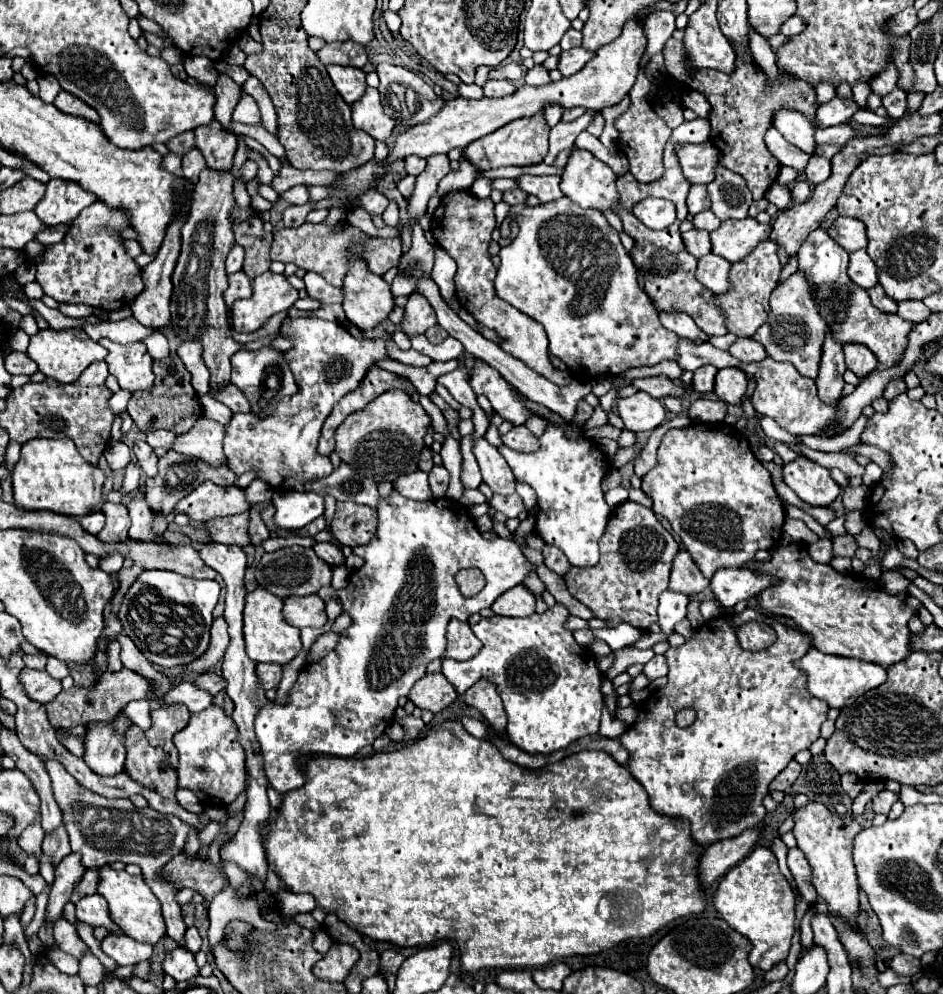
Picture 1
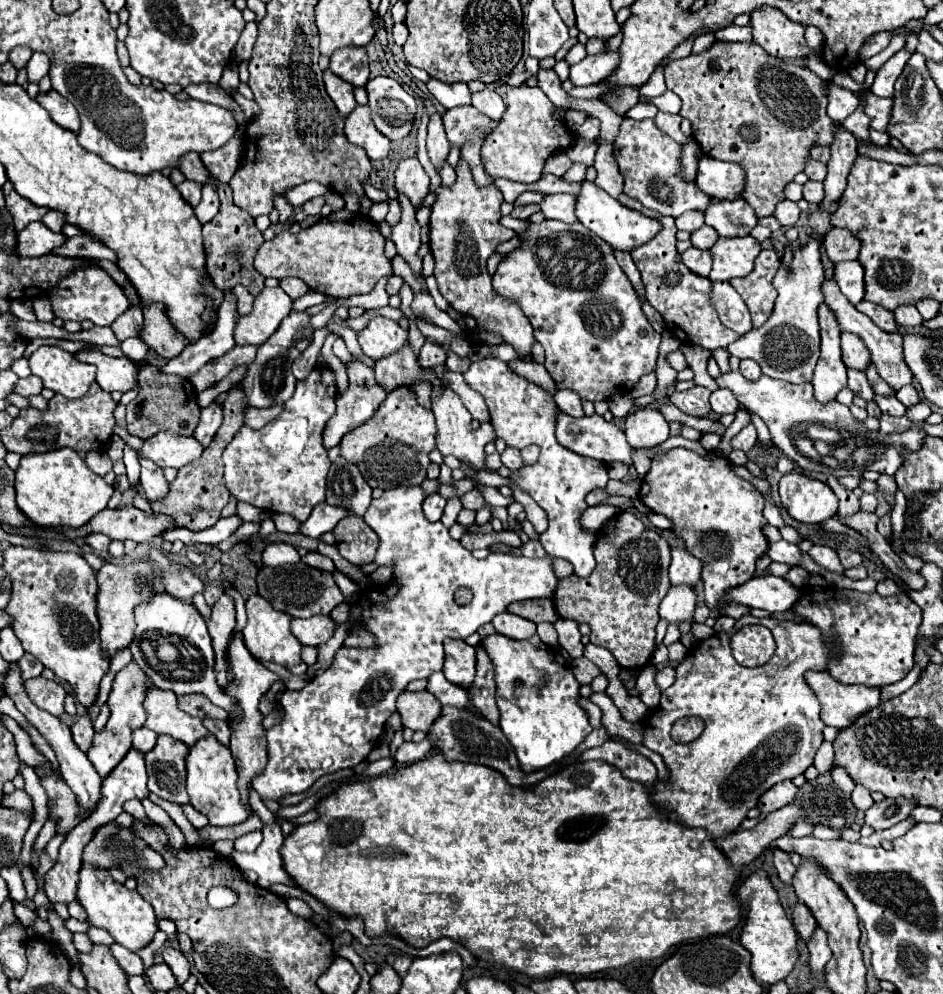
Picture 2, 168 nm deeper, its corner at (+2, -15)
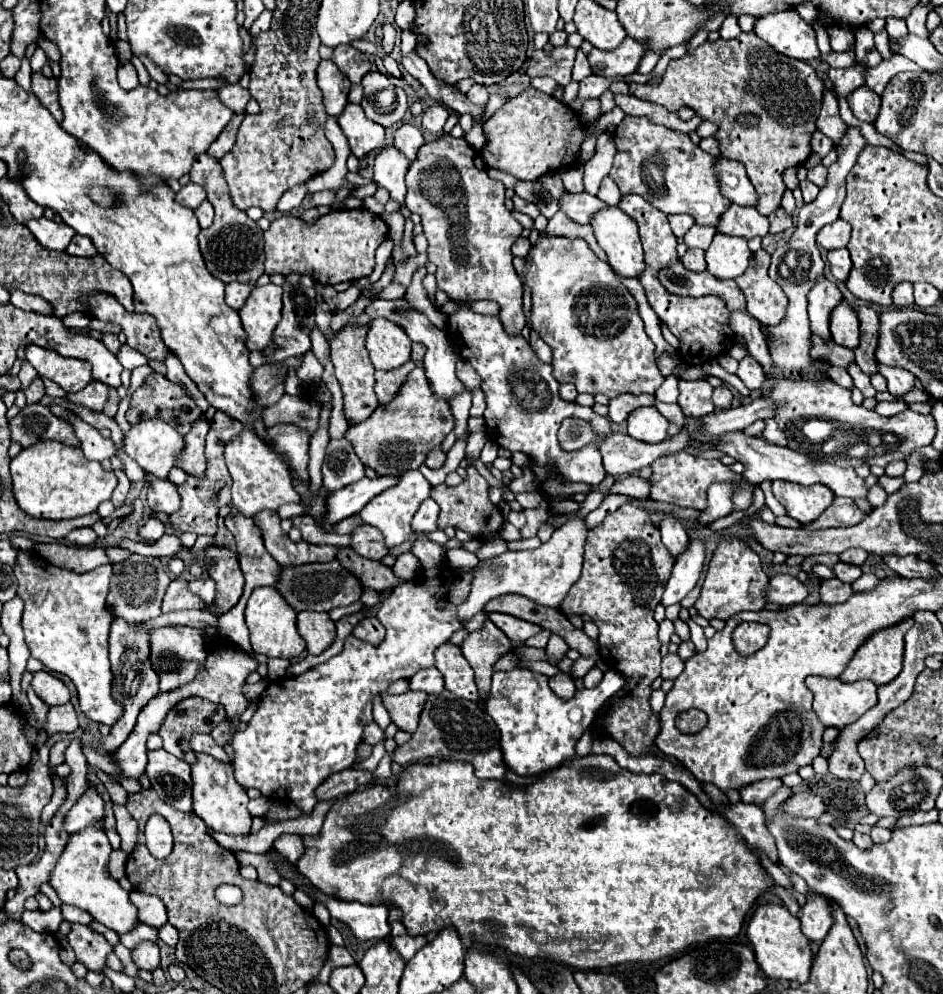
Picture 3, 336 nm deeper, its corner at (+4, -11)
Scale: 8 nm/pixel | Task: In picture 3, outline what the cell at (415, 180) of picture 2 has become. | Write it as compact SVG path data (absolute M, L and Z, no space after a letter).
M403 124L397 128L395 132L395 146L409 158L409 162L413 162L413 158L417 156L417 150L425 144L423 134L417 126L413 124Z

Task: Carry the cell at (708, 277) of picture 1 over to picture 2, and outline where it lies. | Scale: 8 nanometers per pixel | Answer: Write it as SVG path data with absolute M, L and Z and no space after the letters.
M711 282L711 306L727 328L735 330L737 334L745 334L751 330L747 304L729 282Z

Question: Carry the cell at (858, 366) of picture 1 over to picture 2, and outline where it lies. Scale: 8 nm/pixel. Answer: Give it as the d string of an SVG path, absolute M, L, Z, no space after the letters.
M841 334L841 350L843 350L843 362L847 368L855 370L867 370L871 364L871 356L867 348L863 346L861 338L855 334Z

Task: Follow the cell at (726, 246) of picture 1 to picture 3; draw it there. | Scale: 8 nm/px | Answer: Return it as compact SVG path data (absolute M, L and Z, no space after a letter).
M717 232L711 248L705 252L707 272L717 278L737 278L749 266L751 250L747 248L745 238L733 238Z

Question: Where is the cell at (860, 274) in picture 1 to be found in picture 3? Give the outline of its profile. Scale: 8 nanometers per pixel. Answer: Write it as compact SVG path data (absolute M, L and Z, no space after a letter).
M839 248L839 250L831 250L829 254L827 254L827 260L829 260L829 264L831 264L831 274L837 278L837 280L841 280L841 282L845 282L845 278L849 276L849 270L851 270L851 258L849 258L849 250L847 248Z

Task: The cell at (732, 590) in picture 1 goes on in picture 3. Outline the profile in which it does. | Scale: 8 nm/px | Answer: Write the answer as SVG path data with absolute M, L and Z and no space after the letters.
M775 574L769 580L769 588L767 594L769 602L777 602L781 606L789 606L789 604L799 604L809 596L809 590L803 582L799 582L797 578L789 576L789 574Z

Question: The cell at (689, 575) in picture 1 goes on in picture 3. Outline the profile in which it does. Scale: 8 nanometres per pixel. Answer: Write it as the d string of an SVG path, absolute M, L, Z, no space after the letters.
M665 516L659 524L659 532L661 532L661 540L663 540L665 548L673 556L679 556L685 550L689 536L687 536L683 524L675 516Z

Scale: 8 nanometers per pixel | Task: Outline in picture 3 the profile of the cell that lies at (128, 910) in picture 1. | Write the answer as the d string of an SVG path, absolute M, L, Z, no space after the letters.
M97 826L71 834L63 854L59 856L55 868L49 876L49 884L55 888L55 892L63 904L71 904L81 910L87 910L103 926L115 930L117 934L125 934L139 920L137 920L137 908L129 900L129 892L125 892L119 886L119 882L109 876L107 864L109 864L111 850L113 848L109 844L109 838L105 836L105 830L101 830Z

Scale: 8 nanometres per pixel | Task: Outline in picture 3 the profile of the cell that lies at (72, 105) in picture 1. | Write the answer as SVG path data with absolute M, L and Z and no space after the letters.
M35 72L33 74L33 94L53 114L53 118L57 122L63 120L61 106L59 106L59 100L57 100L57 80L55 78L45 78L41 72Z

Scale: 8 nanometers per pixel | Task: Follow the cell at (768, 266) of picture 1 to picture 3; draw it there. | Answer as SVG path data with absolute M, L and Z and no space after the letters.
M759 250L751 256L751 264L745 274L735 278L747 298L747 310L765 326L779 324L789 304L781 286L769 278L769 264L771 256L765 250Z

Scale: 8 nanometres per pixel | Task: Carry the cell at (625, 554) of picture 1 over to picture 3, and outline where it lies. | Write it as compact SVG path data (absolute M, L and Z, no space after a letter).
M623 504L597 528L589 530L581 576L561 606L565 616L581 614L593 618L599 628L597 642L603 662L625 676L625 688L603 704L591 730L617 740L633 756L653 754L651 748L661 730L659 714L649 704L651 684L661 674L661 642L657 640L653 610L661 602L673 564L675 558L663 546L649 514L637 504Z

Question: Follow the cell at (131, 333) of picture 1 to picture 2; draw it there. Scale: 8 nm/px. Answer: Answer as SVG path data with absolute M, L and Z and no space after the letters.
M11 300L11 312L13 312L13 316L17 316L21 320L29 320L29 322L37 320L33 308L23 300Z

